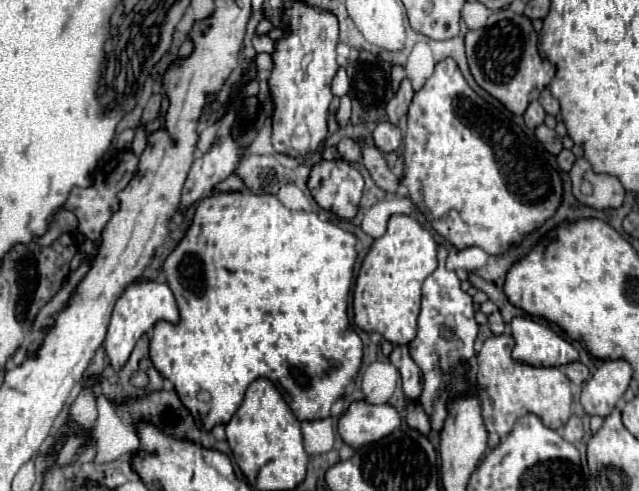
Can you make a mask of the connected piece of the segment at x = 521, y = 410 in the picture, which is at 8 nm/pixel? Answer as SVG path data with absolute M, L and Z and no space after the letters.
M491 336L477 354L477 384L487 430L497 432L503 438L511 432L515 420L529 412L539 416L547 428L559 430L571 416L573 396L569 378L559 368L535 368L515 362L511 358L511 346L511 336Z

